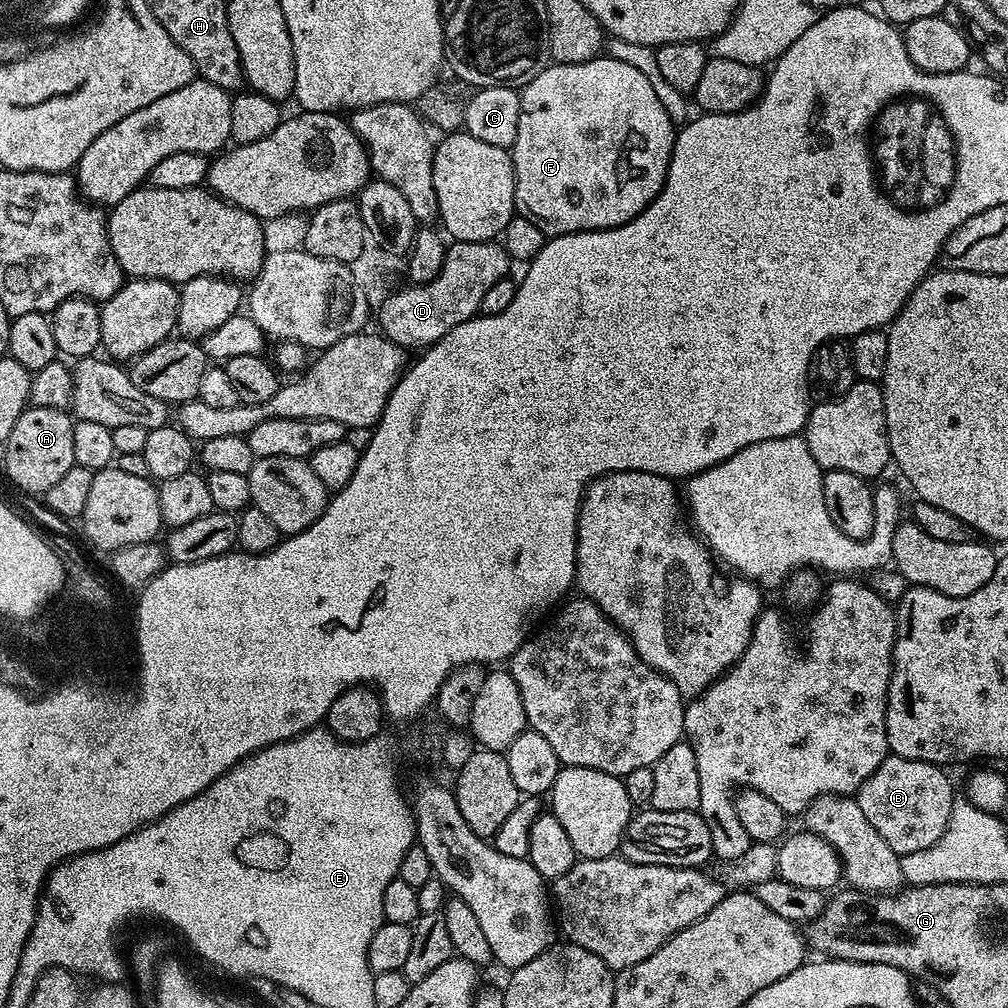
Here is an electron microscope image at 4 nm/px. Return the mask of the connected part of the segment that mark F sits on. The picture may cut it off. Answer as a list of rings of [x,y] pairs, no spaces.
[[[607,54],[581,64],[552,62],[519,93],[518,138],[510,149],[519,215],[530,218],[545,234],[597,232],[630,222],[654,202],[668,173],[677,129],[641,71]]]

